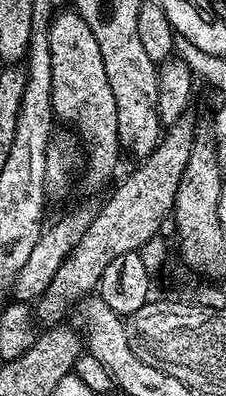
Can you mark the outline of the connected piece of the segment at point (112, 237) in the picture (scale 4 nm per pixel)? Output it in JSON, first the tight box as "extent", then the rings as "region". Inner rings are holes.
{"extent":[37,108,196,323],"region":[[[189,108],[160,137],[154,152],[146,155],[140,161],[143,163],[128,178],[121,179],[122,177],[120,177],[118,179],[119,187],[108,196],[107,203],[104,201],[100,205],[93,224],[89,224],[85,236],[81,236],[77,248],[71,250],[71,254],[61,264],[61,268],[57,268],[57,276],[53,276],[49,288],[45,288],[43,295],[37,299],[37,318],[40,323],[62,323],[64,321],[63,313],[66,312],[67,306],[74,307],[76,303],[88,297],[98,287],[99,278],[105,272],[105,268],[109,268],[109,260],[117,260],[117,256],[125,256],[125,252],[139,251],[147,241],[162,231],[163,221],[166,218],[168,221],[175,209],[177,184],[181,184],[181,172],[185,172],[185,164],[189,164],[189,152],[193,148],[196,129],[194,109]]]}

